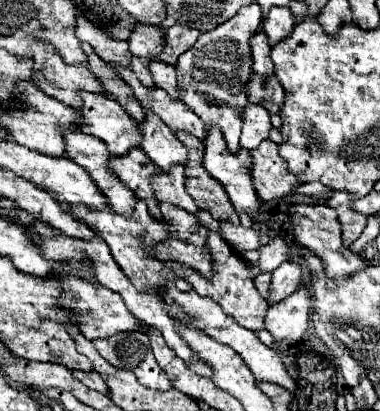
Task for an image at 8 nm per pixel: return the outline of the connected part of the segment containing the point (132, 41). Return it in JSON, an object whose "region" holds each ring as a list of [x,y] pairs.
{"region":[[[139,24],[133,32],[133,36],[129,38],[129,48],[135,56],[141,58],[155,58],[167,44],[167,38],[163,34],[161,28],[155,26],[143,26]]]}

